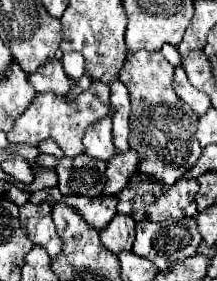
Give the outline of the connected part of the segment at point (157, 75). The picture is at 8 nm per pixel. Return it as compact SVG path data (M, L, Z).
M137 51L129 55L125 61L119 79L125 83L131 95L131 133L129 147L139 153L139 173L165 181L173 185L183 173L193 167L201 155L201 147L197 141L197 121L199 115L183 103L173 87L173 71L175 67L165 61L165 57L149 51Z

